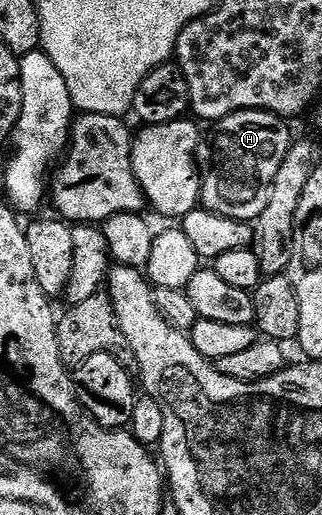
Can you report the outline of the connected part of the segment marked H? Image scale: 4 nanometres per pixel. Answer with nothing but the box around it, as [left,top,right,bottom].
[199,112,293,220]

